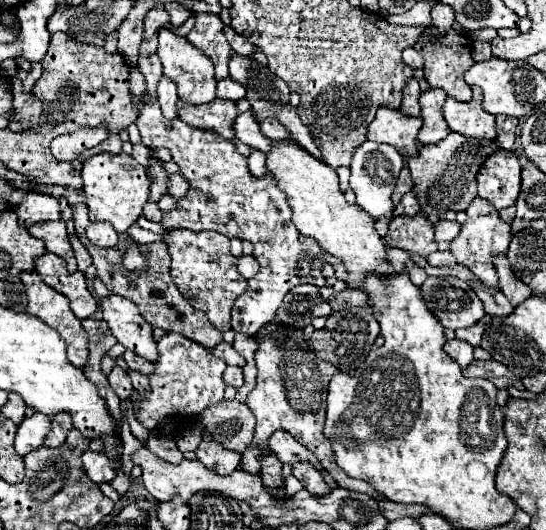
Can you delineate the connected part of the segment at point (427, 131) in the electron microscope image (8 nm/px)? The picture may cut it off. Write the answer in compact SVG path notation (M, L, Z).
M427 89L421 91L419 95L419 105L421 105L421 119L423 127L419 131L419 141L429 145L429 143L439 143L449 135L449 127L445 125L443 119L443 103L447 99L447 93L443 89Z

